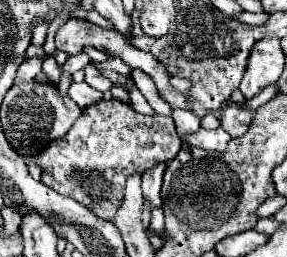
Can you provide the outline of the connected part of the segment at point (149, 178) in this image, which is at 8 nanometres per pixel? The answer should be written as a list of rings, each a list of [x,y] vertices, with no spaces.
[[[158,162],[158,166],[146,170],[142,174],[142,190],[144,190],[144,198],[152,204],[152,206],[160,206],[162,198],[160,198],[160,186],[162,186],[162,176],[166,170],[166,162]]]

